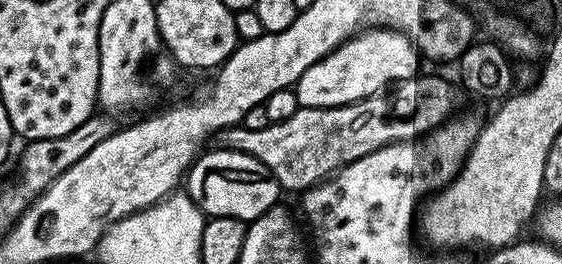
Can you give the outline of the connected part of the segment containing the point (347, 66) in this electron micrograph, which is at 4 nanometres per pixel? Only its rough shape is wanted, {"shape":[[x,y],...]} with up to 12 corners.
{"shape":[[367,28],[308,66],[303,108],[355,104],[420,72],[403,32]]}

